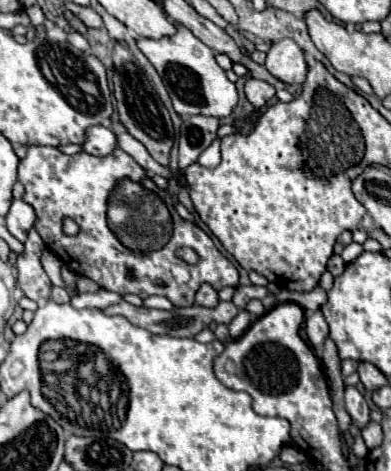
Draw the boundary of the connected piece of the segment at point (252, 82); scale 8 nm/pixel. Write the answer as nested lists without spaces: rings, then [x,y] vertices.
[[[247,79],[245,81],[245,97],[253,107],[263,109],[265,103],[271,97],[275,97],[275,87],[265,81],[259,81],[259,79]]]

